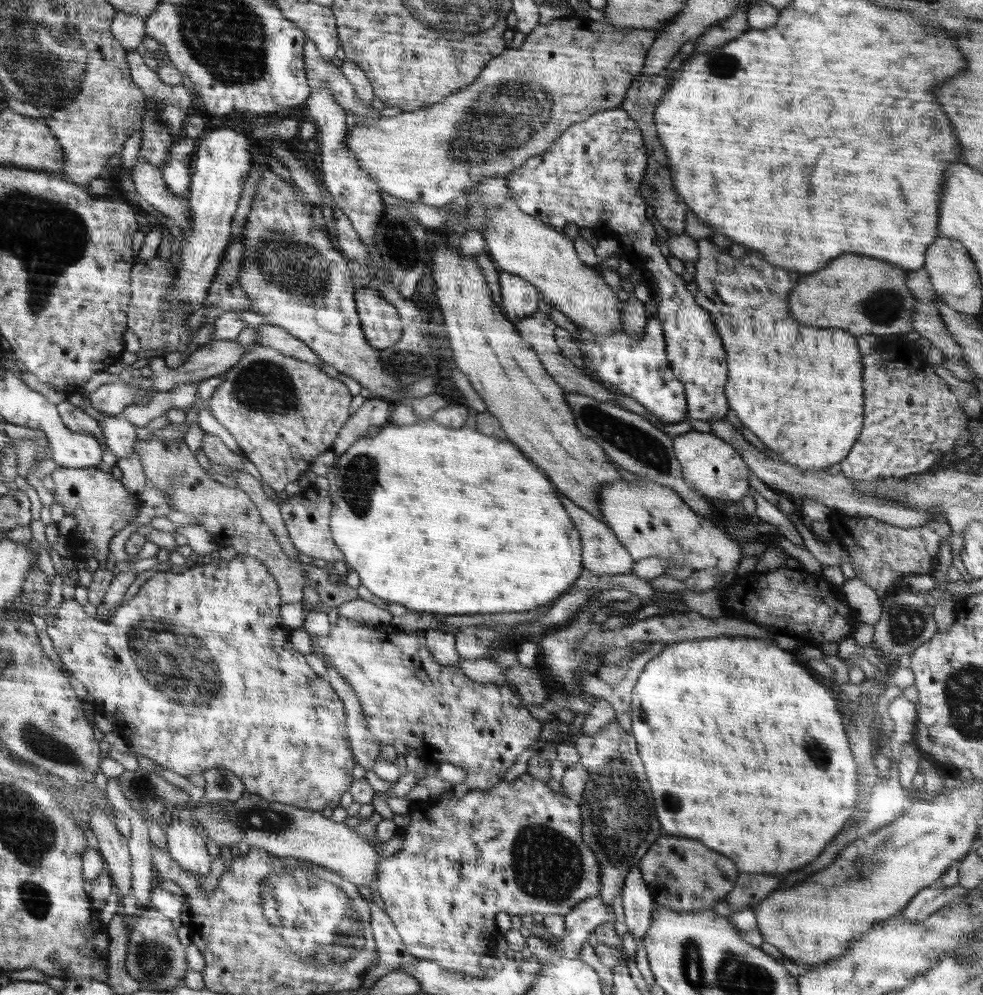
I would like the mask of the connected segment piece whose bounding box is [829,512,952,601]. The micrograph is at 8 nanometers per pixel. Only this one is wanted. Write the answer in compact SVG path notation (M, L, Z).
M837 512L829 517L831 533L849 554L856 577L866 583L882 601L893 596L908 575L931 574L934 558L939 556L940 542L952 535L947 517L932 517L917 527L894 526L864 515L846 515Z

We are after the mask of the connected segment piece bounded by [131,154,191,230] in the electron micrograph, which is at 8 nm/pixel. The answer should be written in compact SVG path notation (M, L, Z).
M138 154L138 162L131 169L136 193L141 194L158 212L165 214L178 228L189 230L189 202L167 189L162 171L148 164Z

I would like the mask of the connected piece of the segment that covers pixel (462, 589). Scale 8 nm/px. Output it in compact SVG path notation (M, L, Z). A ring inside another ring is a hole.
M422 419L410 426L387 423L376 436L365 436L359 439L344 454L337 457L334 464L328 468L325 478L330 484L328 491L334 505L329 520L333 541L343 552L343 560L348 569L356 571L360 576L362 586L370 590L374 596L387 602L397 602L407 609L442 615L526 612L546 604L548 600L554 600L558 594L570 588L584 570L581 540L578 540L579 532L576 532L572 520L568 518L566 510L556 498L548 478L544 478L544 474L540 474L536 466L526 456L522 456L522 452L514 444L496 440L492 436L471 430L466 425L462 428L450 428L427 419Z

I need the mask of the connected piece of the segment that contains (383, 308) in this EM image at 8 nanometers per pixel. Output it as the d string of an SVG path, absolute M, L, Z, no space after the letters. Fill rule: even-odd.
M372 287L357 290L357 311L365 339L375 349L392 347L404 334L404 324L397 307Z

